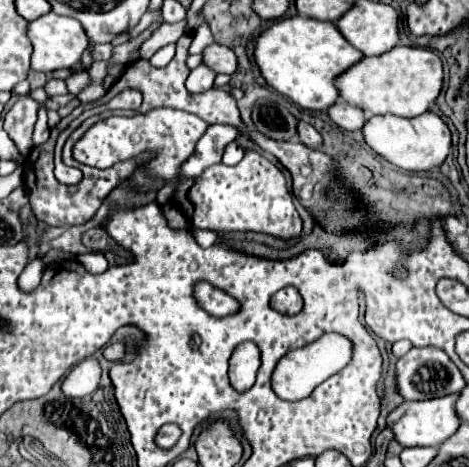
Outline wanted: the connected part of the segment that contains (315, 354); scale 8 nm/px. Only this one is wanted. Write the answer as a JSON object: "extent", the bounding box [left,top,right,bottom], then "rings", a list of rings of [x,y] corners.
{"extent":[271,333,353,401],"rings":[[[327,333],[321,339],[289,351],[287,355],[283,355],[273,371],[271,377],[271,387],[275,391],[275,395],[279,395],[285,401],[301,401],[305,397],[311,395],[311,391],[323,383],[325,379],[329,379],[331,375],[335,375],[337,371],[341,371],[351,360],[353,345],[347,341],[347,337],[339,335],[339,333]]]}

